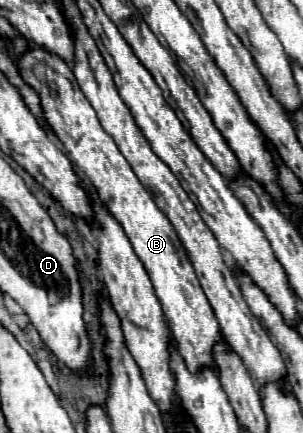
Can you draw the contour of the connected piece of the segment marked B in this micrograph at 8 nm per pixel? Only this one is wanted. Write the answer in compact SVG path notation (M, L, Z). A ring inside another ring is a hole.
M32 46L20 58L20 72L24 80L40 94L44 118L56 132L58 140L64 144L70 160L74 160L84 176L90 178L108 212L122 224L136 256L140 258L150 276L154 292L162 304L164 318L168 320L168 328L178 344L186 366L190 368L190 372L198 372L202 366L216 368L212 348L222 338L220 326L208 298L202 292L202 286L194 274L186 250L178 240L174 226L164 216L164 212L158 210L150 192L140 184L134 170L118 150L116 142L100 126L94 108L88 104L88 98L76 84L72 68L60 56L48 54L48 50L44 48Z

